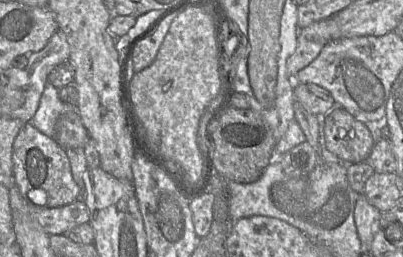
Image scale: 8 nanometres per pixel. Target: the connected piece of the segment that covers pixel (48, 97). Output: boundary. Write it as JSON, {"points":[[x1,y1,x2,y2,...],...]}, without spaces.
{"points":[[47,81,30,123,46,136,55,139,56,122,62,114,69,111,77,111,77,106,63,102,59,97,59,89]]}

